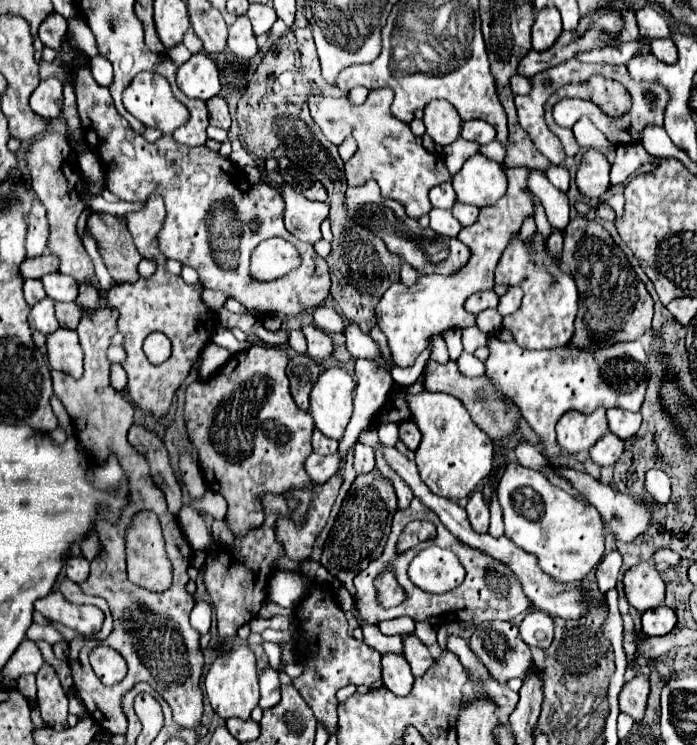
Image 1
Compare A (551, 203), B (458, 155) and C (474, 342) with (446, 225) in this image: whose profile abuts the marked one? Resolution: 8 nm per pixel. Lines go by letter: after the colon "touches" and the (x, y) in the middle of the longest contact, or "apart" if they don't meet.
A: apart
B: apart
C: apart

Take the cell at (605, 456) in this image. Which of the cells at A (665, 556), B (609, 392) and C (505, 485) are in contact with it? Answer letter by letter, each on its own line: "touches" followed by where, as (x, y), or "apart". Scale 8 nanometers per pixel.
A: apart
B: apart
C: apart

